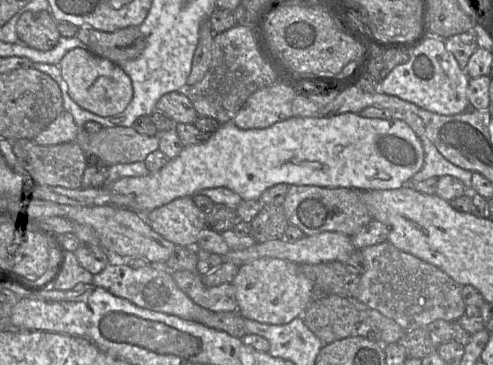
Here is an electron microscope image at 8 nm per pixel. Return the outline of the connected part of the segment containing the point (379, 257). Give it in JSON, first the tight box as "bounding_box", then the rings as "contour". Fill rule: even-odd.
{"bounding_box":[354,241,466,331],"contour":[[[389,241],[361,249],[365,271],[354,292],[356,301],[394,320],[405,331],[442,319],[456,322],[466,310],[462,286],[436,266],[404,252]]]}

